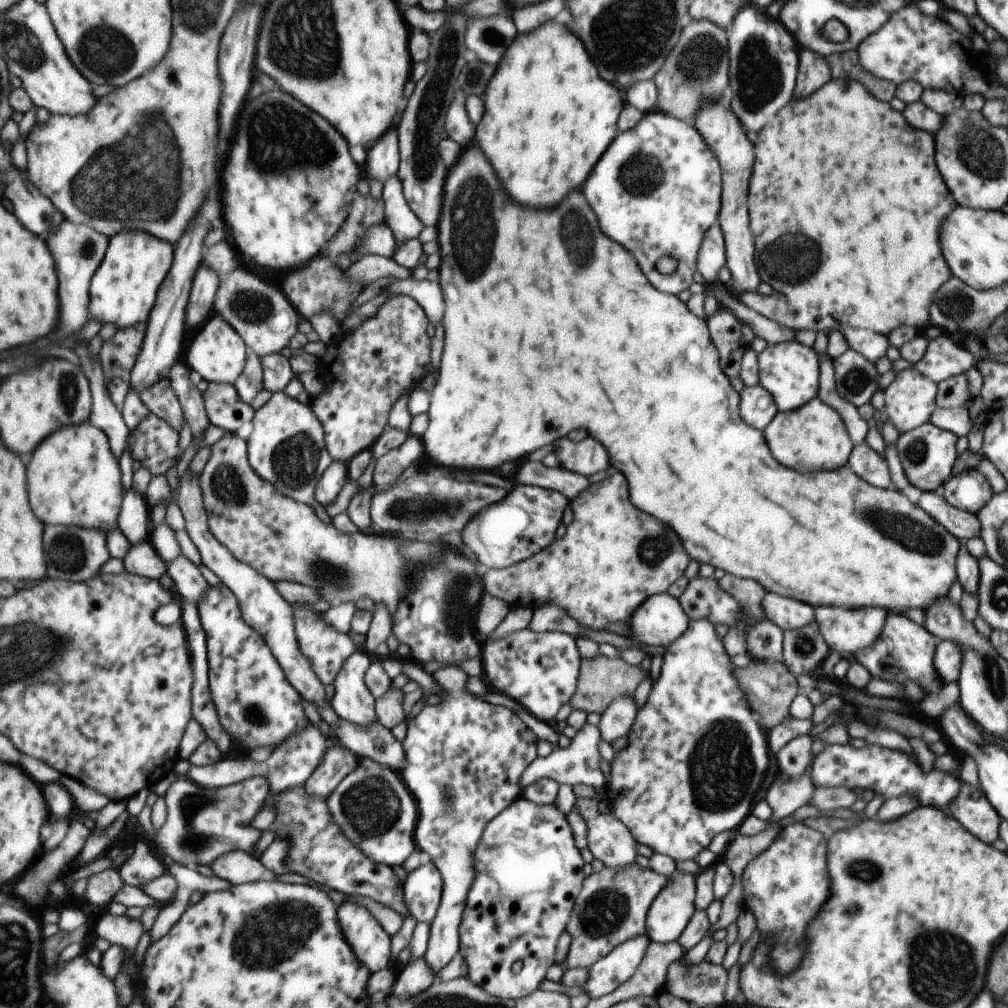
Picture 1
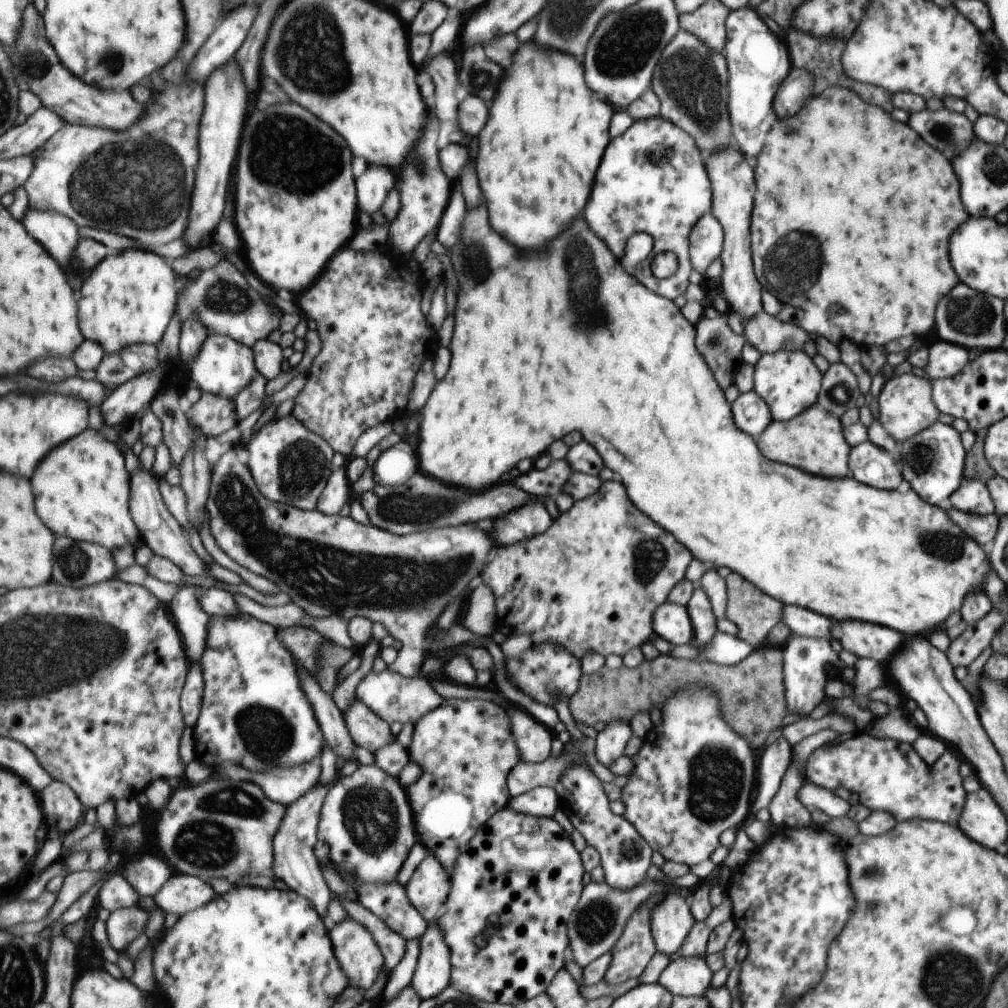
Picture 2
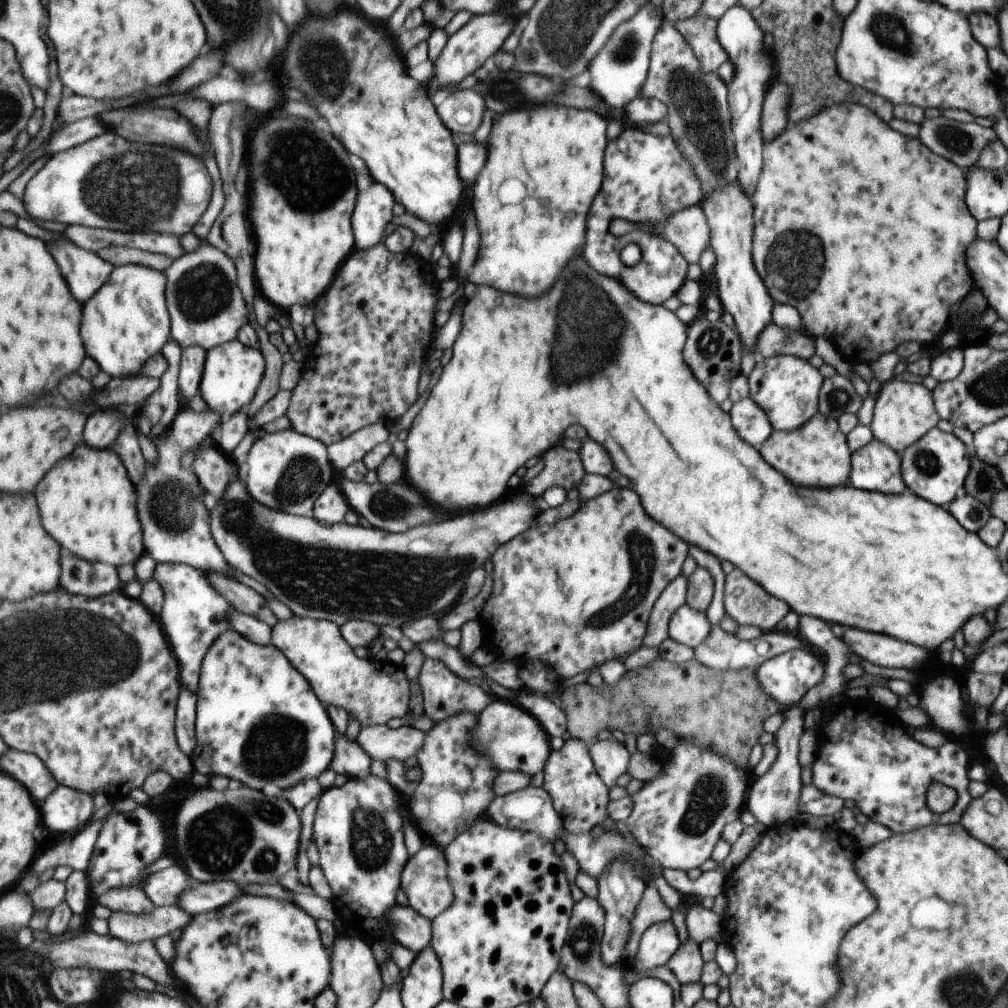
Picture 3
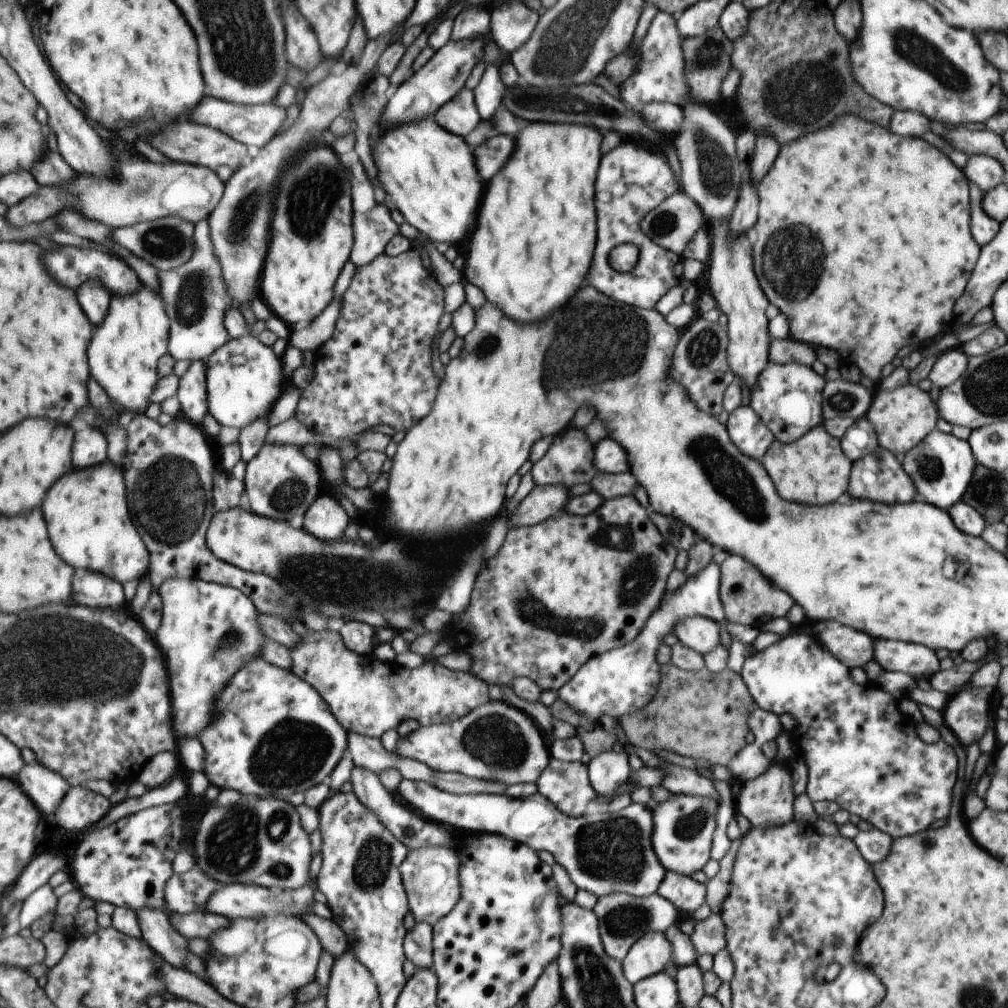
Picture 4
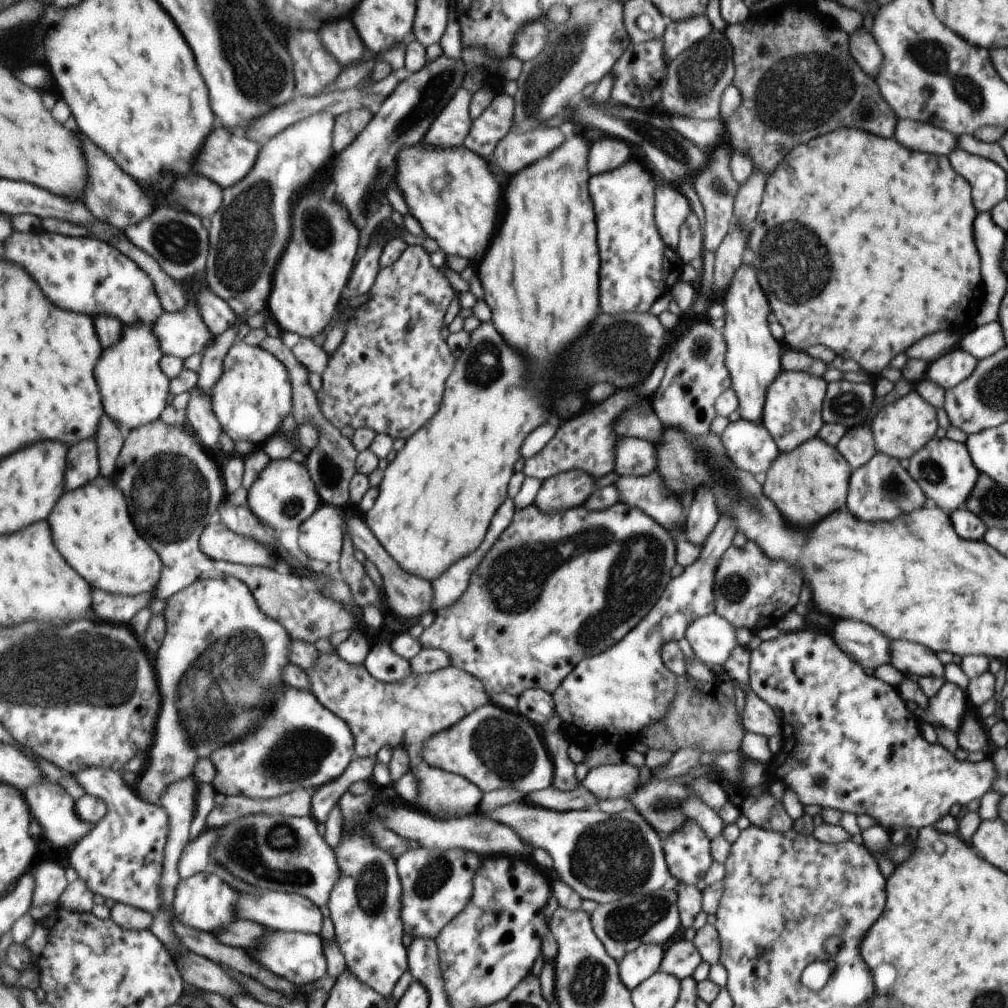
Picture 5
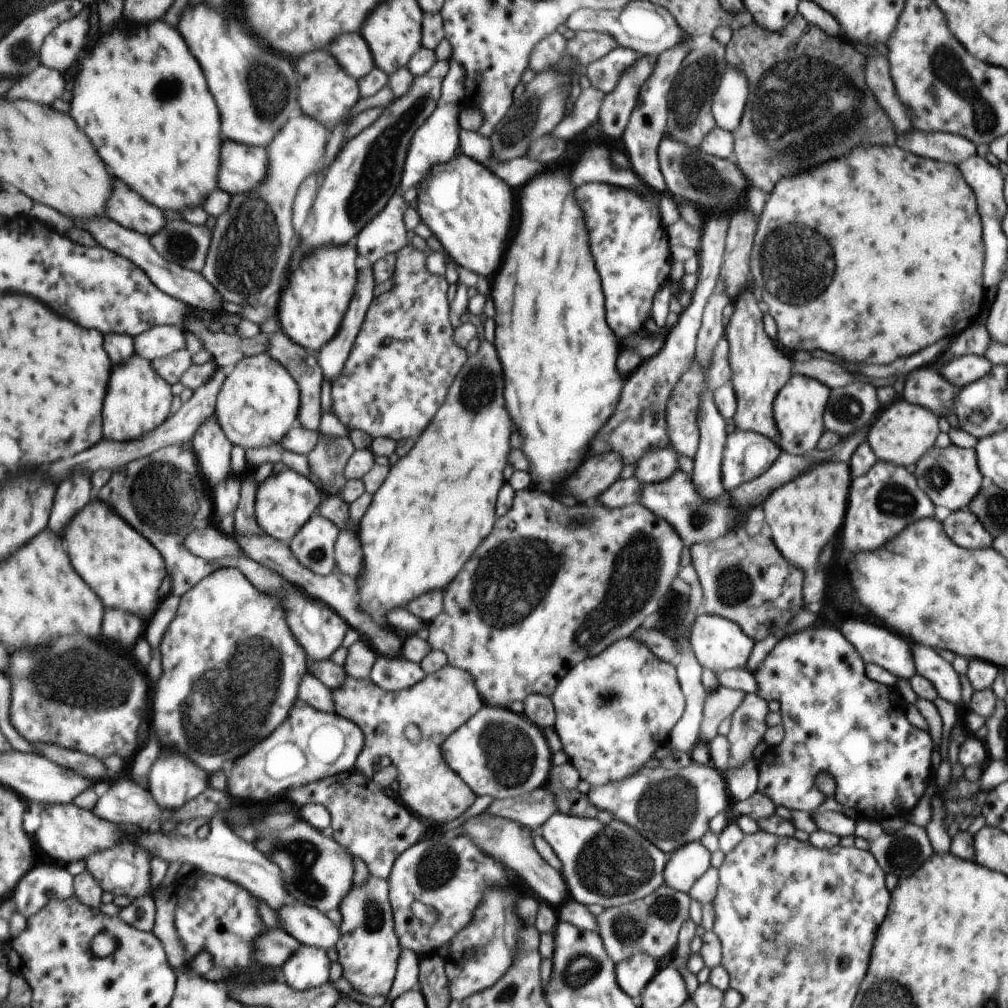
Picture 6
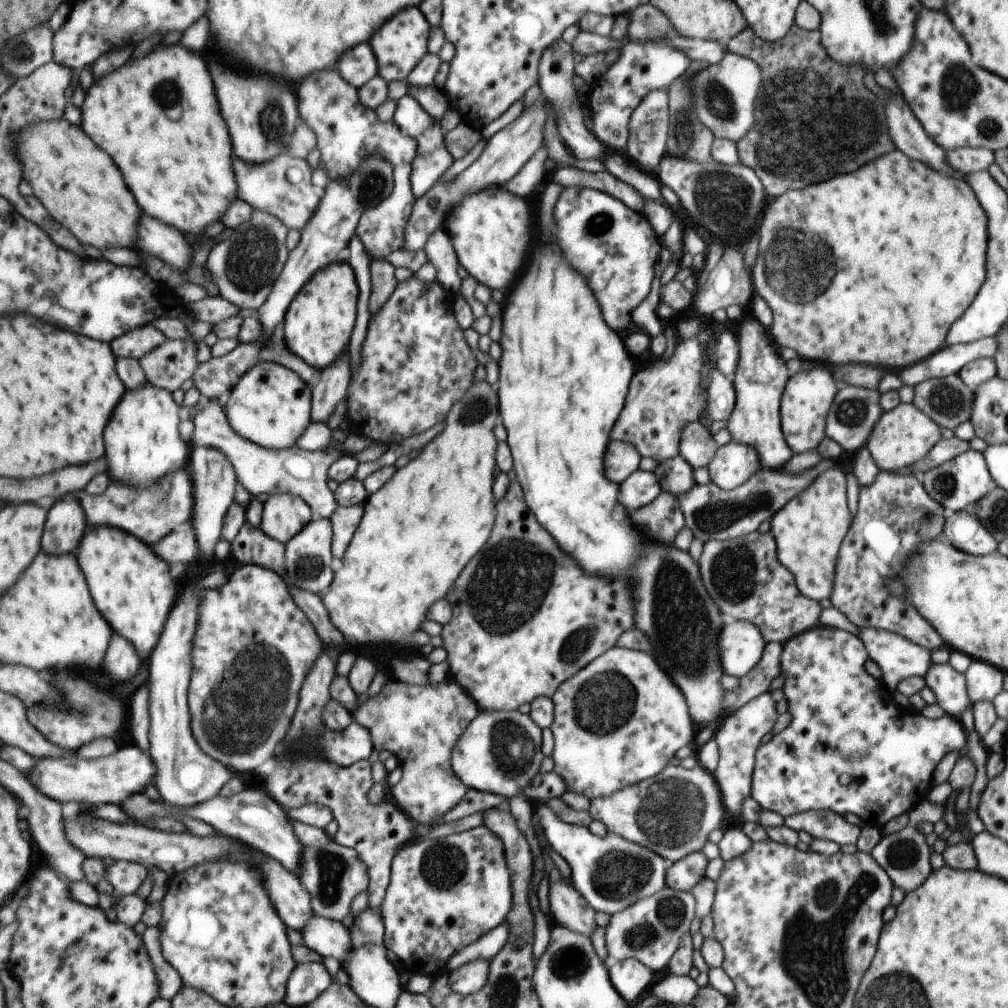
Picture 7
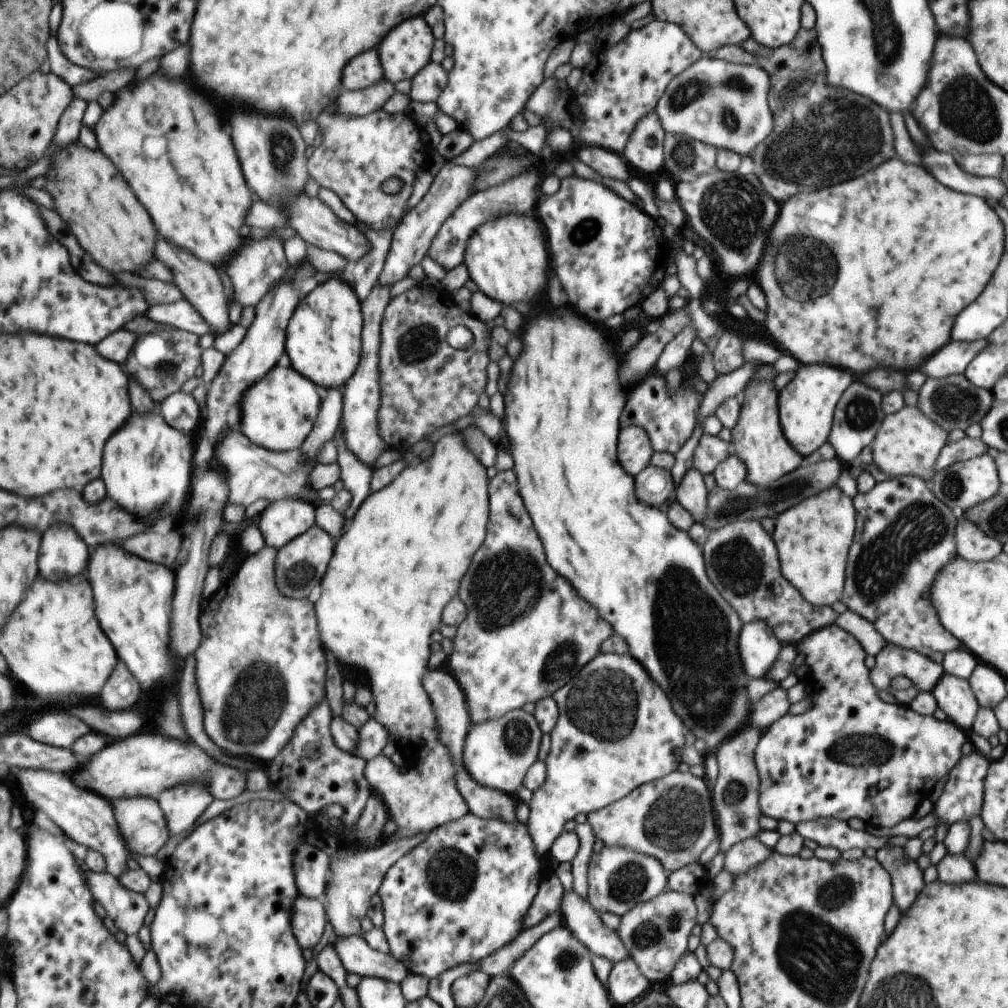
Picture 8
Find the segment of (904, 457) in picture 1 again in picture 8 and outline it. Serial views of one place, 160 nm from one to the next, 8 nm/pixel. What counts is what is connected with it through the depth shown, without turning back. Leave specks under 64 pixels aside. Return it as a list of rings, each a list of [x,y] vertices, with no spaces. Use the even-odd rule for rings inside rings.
[[[983,453],[964,461],[954,462],[947,468],[935,471],[928,481],[928,487],[941,502],[945,503],[945,506],[955,512],[962,513],[967,508],[991,498],[997,492],[1000,485],[998,476],[995,459]]]

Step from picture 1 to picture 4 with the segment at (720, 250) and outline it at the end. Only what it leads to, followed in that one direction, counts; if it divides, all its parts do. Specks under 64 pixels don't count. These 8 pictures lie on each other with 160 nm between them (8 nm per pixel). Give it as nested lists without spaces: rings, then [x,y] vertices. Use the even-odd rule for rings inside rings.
[[[682,191],[665,198],[639,223],[651,242],[673,254],[681,254],[685,244],[702,225],[706,226],[699,208]]]

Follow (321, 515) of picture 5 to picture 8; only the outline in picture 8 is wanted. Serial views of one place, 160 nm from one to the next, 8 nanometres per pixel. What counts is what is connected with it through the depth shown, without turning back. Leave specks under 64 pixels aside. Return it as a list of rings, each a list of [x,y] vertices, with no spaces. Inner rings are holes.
[[[315,524],[280,549],[276,560],[276,583],[281,592],[294,599],[315,598],[335,554],[336,543],[332,534]]]

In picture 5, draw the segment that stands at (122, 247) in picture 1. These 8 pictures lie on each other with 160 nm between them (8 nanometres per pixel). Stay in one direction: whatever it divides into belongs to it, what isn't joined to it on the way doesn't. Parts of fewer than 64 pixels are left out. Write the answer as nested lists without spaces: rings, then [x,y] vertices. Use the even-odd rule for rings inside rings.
[[[137,323],[133,326],[125,325],[120,341],[105,348],[97,362],[95,374],[105,398],[105,413],[127,432],[159,420],[167,406],[171,379],[160,365],[164,356],[154,325]]]

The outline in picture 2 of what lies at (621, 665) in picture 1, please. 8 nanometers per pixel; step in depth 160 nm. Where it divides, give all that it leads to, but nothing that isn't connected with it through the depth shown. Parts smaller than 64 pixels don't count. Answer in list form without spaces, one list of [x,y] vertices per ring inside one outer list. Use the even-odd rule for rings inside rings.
[[[762,645],[753,649],[741,662],[733,667],[718,665],[707,659],[676,659],[671,655],[657,655],[652,661],[645,658],[632,669],[619,667],[618,669],[601,668],[598,672],[581,675],[578,690],[575,696],[568,700],[568,709],[573,720],[581,721],[588,726],[597,726],[613,722],[613,719],[623,719],[629,722],[634,714],[648,711],[651,706],[662,707],[664,700],[674,693],[675,689],[691,683],[707,683],[716,692],[724,719],[733,726],[733,730],[743,735],[750,745],[758,746],[759,752],[765,747],[765,742],[777,734],[777,730],[785,728],[785,718],[789,718],[788,700],[785,694],[785,683],[783,676],[783,650],[781,647]]]

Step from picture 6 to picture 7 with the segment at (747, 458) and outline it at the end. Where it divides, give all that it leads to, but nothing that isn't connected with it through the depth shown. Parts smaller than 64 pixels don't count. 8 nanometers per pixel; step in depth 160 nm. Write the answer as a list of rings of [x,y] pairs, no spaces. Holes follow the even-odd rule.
[[[733,440],[717,446],[715,456],[708,462],[710,481],[721,490],[728,491],[743,484],[761,469],[756,450]]]

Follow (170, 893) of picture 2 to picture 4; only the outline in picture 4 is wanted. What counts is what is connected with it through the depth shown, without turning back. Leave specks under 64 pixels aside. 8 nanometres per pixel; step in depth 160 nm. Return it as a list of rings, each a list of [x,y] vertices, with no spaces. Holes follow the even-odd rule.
[[[321,852],[311,860],[311,881],[303,886],[303,888],[283,891],[280,889],[269,890],[263,886],[253,886],[253,884],[229,884],[229,886],[221,885],[219,889],[209,898],[205,910],[208,913],[223,914],[227,918],[257,918],[257,916],[267,916],[267,914],[284,913],[288,916],[301,916],[303,912],[312,913],[311,904],[313,904],[313,894],[315,894],[316,877],[320,873],[322,867]]]

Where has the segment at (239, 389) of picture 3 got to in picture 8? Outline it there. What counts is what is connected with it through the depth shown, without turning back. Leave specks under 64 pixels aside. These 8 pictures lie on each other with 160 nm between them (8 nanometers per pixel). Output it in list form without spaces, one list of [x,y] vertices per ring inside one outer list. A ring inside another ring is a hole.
[[[276,366],[244,392],[241,399],[240,429],[255,443],[275,452],[287,452],[303,446],[312,433],[320,410],[324,391],[312,379],[297,369]]]

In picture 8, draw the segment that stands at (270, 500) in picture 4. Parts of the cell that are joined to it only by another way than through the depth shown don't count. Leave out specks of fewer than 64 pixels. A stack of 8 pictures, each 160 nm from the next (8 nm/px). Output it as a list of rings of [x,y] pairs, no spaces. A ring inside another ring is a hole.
[[[305,499],[273,501],[259,522],[267,544],[280,550],[305,534],[316,524],[316,507]]]

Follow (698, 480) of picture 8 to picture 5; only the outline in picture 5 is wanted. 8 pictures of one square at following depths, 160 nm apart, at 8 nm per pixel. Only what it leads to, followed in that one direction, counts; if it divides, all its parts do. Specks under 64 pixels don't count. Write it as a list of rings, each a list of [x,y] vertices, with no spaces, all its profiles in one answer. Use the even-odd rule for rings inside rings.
[[[619,438],[615,442],[613,472],[621,476],[643,476],[655,468],[653,446],[637,438]]]

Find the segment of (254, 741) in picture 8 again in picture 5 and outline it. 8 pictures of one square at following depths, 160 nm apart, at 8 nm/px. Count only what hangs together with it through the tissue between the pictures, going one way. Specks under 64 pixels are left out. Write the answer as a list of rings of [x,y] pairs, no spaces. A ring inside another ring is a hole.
[[[233,577],[201,579],[200,581],[194,582],[187,588],[180,590],[179,593],[174,594],[171,598],[168,598],[164,614],[166,615],[166,635],[160,646],[159,654],[157,654],[157,674],[161,683],[161,694],[163,698],[160,725],[157,726],[156,745],[153,746],[153,750],[149,751],[149,762],[151,764],[147,767],[145,774],[140,773],[140,776],[143,776],[143,778],[139,782],[139,796],[143,800],[147,800],[148,803],[151,802],[151,804],[156,805],[161,804],[167,788],[193,777],[195,764],[197,764],[200,758],[210,758],[212,752],[215,752],[215,750],[220,749],[222,746],[230,745],[234,740],[242,739],[246,734],[252,733],[268,717],[268,714],[272,711],[272,702],[276,694],[283,685],[287,685],[284,682],[284,668],[291,663],[290,650],[293,639],[288,633],[288,630],[280,622],[269,618],[269,615],[260,609],[248,584],[241,582],[241,579]],[[195,662],[199,662],[199,668],[195,668],[195,696],[193,696],[193,676],[189,676],[187,670]]]

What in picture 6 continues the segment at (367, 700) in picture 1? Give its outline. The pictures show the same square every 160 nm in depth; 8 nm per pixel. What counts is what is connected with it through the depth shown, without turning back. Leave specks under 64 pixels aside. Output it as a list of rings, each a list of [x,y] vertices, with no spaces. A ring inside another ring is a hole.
[[[484,704],[472,717],[469,717],[455,732],[449,734],[440,746],[440,753],[449,768],[464,780],[465,784],[478,797],[479,795],[492,796],[493,799],[520,797],[525,792],[531,792],[539,786],[543,787],[549,774],[549,750],[541,736],[527,717],[513,714],[503,707],[491,708]]]

